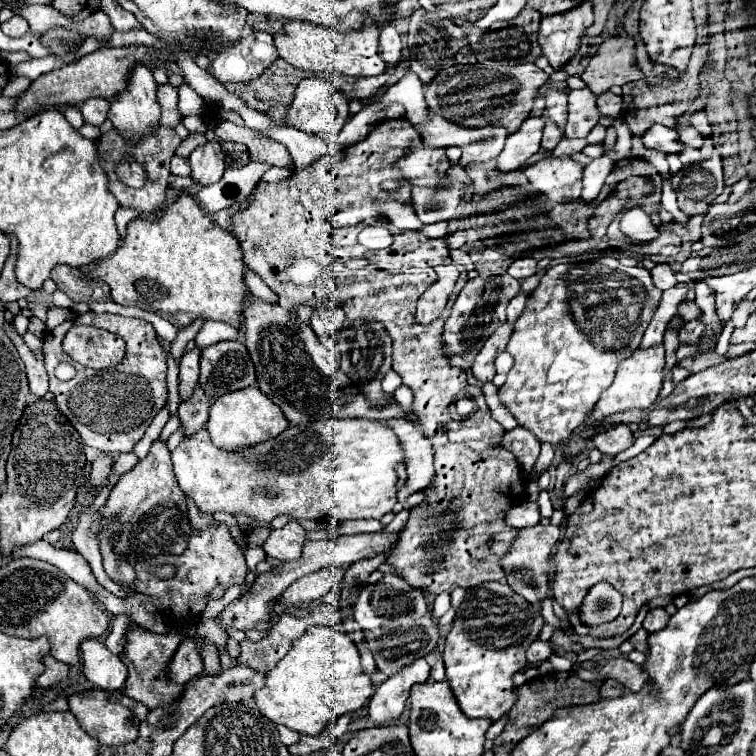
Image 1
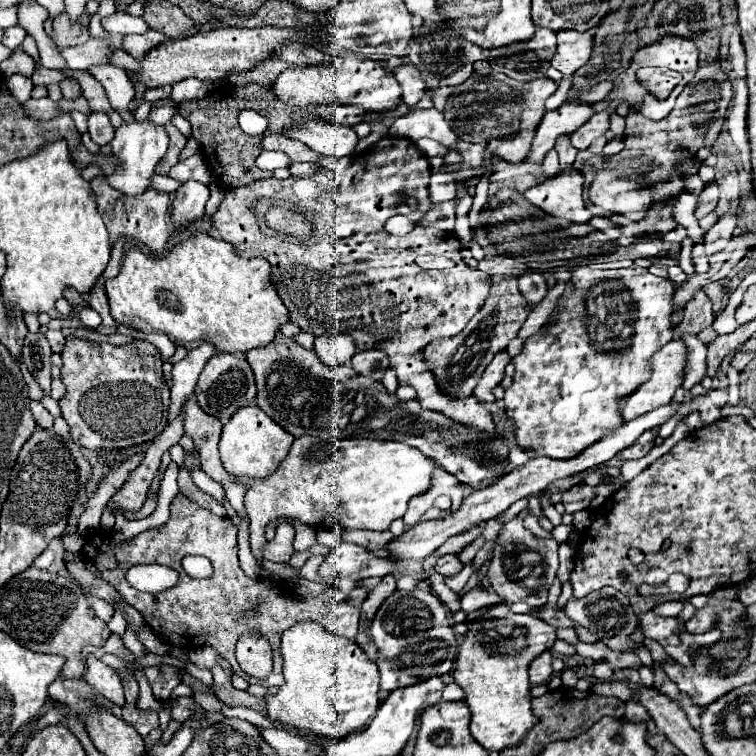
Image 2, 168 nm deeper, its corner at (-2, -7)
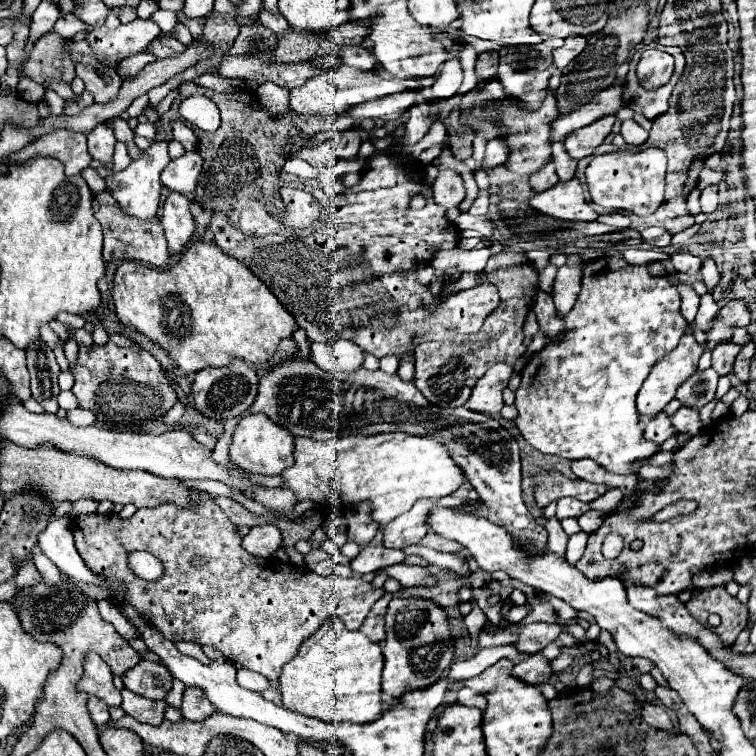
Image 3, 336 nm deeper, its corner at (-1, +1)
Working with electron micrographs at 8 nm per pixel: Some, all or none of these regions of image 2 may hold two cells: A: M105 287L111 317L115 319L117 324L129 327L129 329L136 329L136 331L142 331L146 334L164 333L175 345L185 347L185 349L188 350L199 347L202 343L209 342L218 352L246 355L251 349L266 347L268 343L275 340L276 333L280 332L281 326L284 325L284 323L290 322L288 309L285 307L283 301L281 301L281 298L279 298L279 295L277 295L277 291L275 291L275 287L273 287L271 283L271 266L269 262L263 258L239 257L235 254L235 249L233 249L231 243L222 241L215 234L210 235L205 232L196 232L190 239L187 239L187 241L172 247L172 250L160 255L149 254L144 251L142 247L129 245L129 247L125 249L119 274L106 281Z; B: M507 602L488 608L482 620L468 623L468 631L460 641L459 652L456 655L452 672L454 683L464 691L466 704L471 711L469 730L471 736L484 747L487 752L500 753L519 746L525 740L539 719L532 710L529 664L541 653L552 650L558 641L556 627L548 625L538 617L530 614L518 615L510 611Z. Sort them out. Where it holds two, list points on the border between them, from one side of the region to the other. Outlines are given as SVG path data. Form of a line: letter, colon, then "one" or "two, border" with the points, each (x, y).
A: one
B: one

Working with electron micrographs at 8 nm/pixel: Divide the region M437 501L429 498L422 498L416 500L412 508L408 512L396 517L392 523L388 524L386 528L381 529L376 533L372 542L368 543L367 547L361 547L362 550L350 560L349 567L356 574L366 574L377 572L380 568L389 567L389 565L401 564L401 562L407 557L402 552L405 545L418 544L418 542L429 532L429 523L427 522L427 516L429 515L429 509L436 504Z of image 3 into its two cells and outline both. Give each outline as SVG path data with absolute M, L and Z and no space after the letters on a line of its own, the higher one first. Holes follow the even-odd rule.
M429 498L416 500L408 512L396 517L383 529L384 546L402 550L405 545L418 544L429 532L427 516L431 506L436 503Z
M379 528L372 542L367 547L361 547L362 550L350 560L349 567L356 574L366 574L377 572L380 568L389 567L389 565L401 564L407 557L401 549L393 549L384 546L383 529Z

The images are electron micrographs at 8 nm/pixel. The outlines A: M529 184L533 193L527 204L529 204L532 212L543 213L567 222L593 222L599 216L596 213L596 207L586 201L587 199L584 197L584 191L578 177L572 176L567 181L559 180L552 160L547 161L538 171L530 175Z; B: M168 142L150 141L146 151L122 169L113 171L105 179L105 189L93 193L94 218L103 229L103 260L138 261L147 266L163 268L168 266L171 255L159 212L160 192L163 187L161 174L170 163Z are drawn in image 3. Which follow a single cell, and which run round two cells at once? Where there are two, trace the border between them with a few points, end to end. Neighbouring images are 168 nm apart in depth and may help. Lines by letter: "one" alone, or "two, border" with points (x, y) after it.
A: two, border (558, 179), (551, 186), (533, 192)
B: two, border (105, 187), (112, 198), (127, 214), (143, 219), (157, 215)

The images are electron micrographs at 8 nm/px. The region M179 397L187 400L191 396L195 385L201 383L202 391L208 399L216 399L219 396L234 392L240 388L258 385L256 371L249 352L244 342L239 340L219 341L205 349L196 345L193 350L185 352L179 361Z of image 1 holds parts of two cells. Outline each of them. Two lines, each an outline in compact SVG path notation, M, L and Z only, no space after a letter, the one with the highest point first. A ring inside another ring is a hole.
M239 340L219 341L202 349L198 383L212 400L240 388L258 385L245 343Z
M196 345L193 350L185 352L179 361L179 397L180 400L187 400L191 396L200 376L200 354L202 348Z

